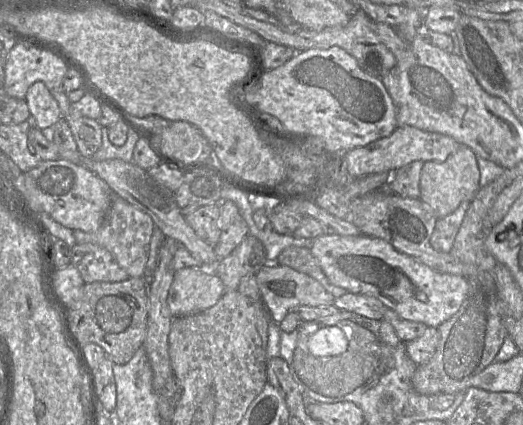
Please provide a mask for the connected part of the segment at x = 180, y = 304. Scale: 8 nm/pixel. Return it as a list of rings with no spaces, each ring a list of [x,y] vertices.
[[[209,269],[175,272],[167,303],[173,317],[190,316],[217,304],[226,292],[222,280]]]

